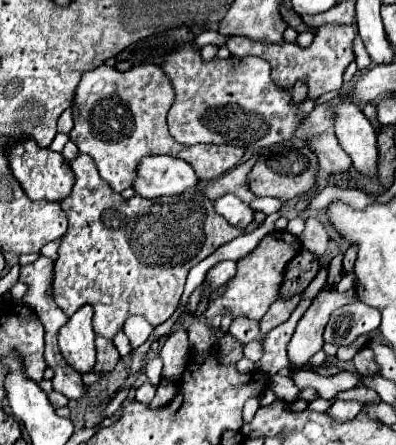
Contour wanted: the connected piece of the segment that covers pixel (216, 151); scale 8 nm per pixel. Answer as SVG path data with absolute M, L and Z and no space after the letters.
M142 63L124 73L114 67L100 65L82 75L74 93L74 129L70 131L70 139L78 145L80 153L86 153L96 161L100 177L118 193L132 187L138 159L146 155L166 153L184 159L196 169L200 181L216 179L240 163L244 155L242 147L174 143L166 127L166 113L172 107L172 101L174 89L158 65Z

